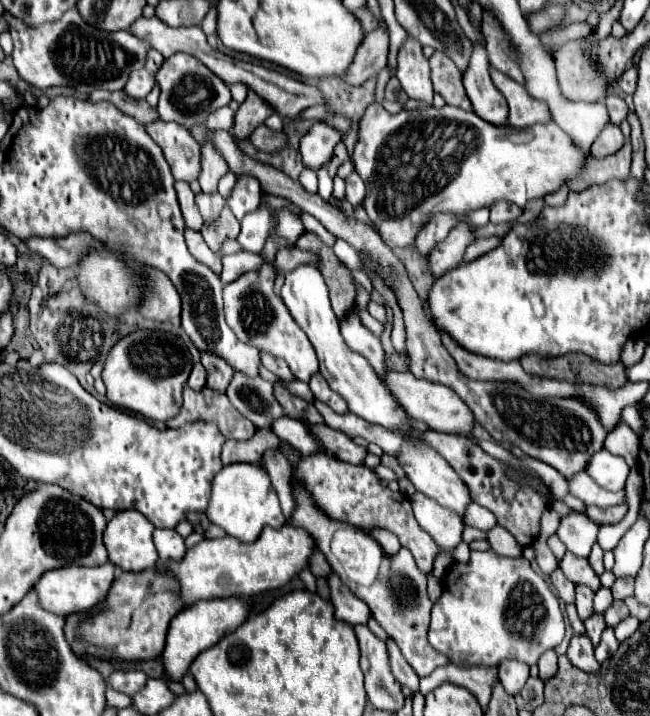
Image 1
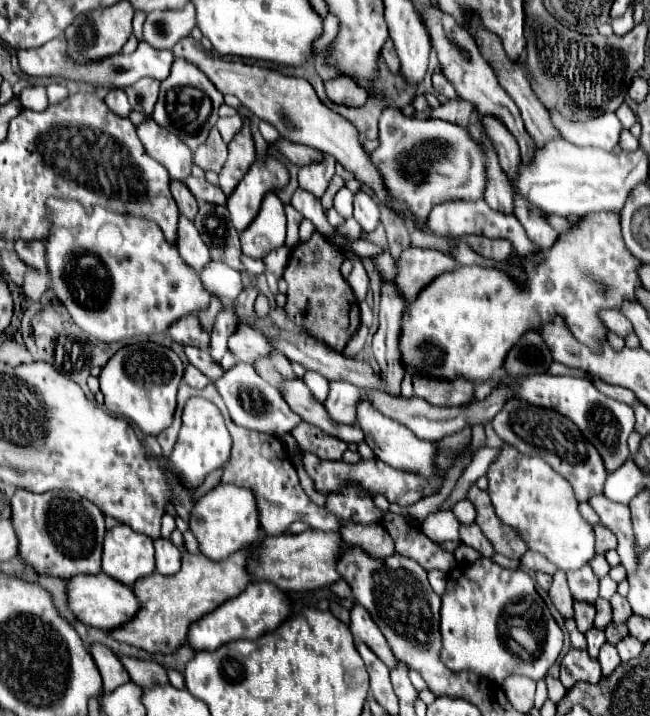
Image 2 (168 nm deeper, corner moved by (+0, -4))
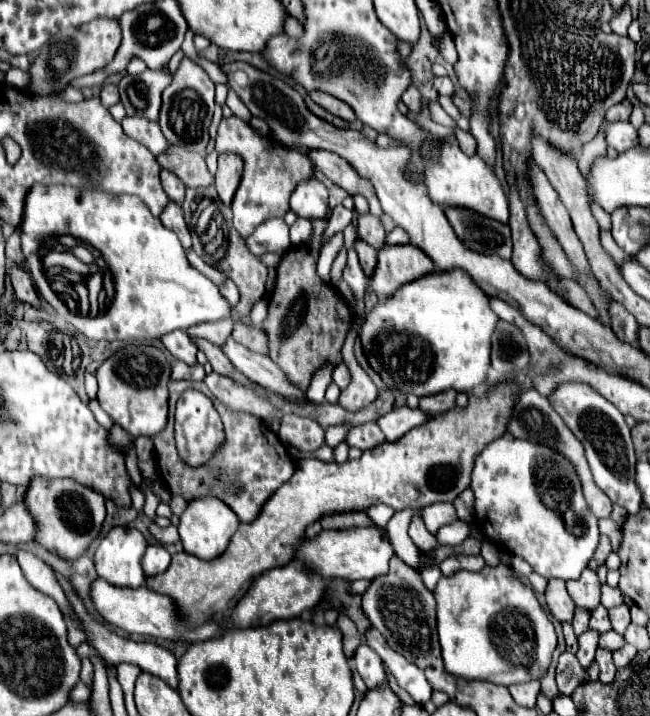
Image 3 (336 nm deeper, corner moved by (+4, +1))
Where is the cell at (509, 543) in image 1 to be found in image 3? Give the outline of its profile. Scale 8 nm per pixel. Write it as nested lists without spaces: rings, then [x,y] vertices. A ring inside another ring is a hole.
[[[443,502],[443,504],[435,504],[435,506],[427,506],[421,510],[421,518],[425,522],[425,528],[437,536],[439,528],[441,526],[447,526],[447,524],[453,524],[457,520],[457,514],[455,514],[455,508],[451,502]]]

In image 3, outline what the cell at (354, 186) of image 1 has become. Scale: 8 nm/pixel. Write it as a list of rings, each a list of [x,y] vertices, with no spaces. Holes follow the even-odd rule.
[[[371,214],[359,216],[359,228],[357,228],[357,232],[359,232],[359,238],[363,238],[367,244],[375,246],[377,250],[385,248],[385,236],[387,236],[387,232],[385,232],[385,228],[383,228],[383,224],[381,224],[379,218],[375,218]]]

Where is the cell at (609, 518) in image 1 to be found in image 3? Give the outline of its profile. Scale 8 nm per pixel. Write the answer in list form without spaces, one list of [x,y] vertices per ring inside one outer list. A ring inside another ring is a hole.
[[[601,536],[599,546],[597,546],[597,550],[595,550],[595,554],[593,554],[591,562],[589,562],[589,568],[591,568],[591,570],[597,570],[601,564],[605,564],[609,552],[611,552],[611,542],[609,542],[607,536]]]

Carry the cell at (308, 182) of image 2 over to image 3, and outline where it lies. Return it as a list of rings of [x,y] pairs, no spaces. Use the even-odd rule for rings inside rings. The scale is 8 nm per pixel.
[[[311,178],[301,182],[295,190],[295,194],[291,196],[291,210],[299,216],[299,218],[327,218],[329,216],[329,204],[327,204],[327,188],[325,184],[321,184],[319,180]]]

